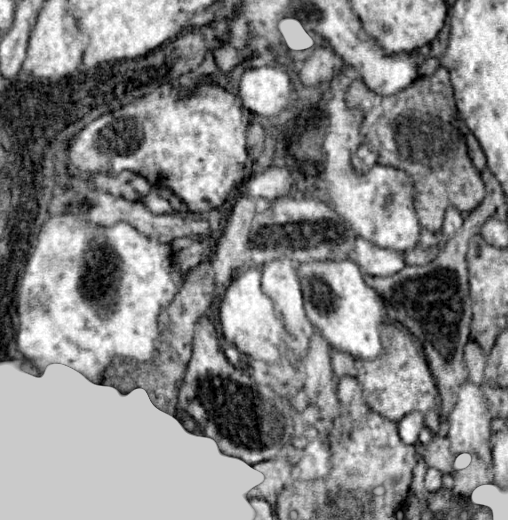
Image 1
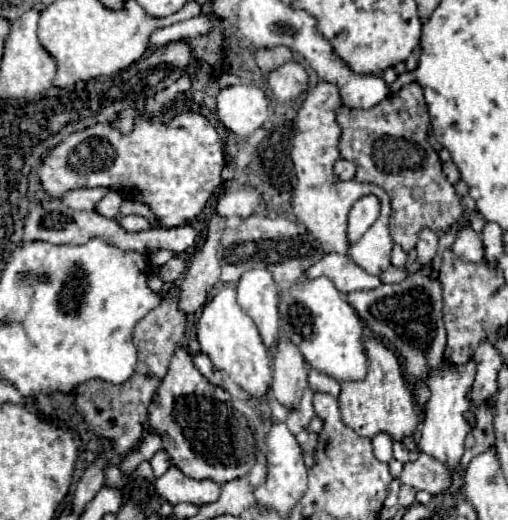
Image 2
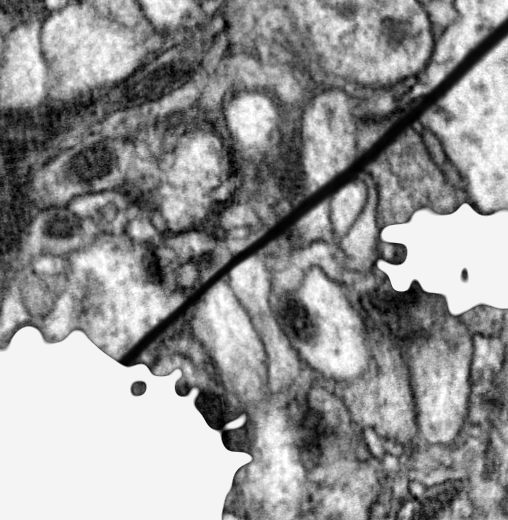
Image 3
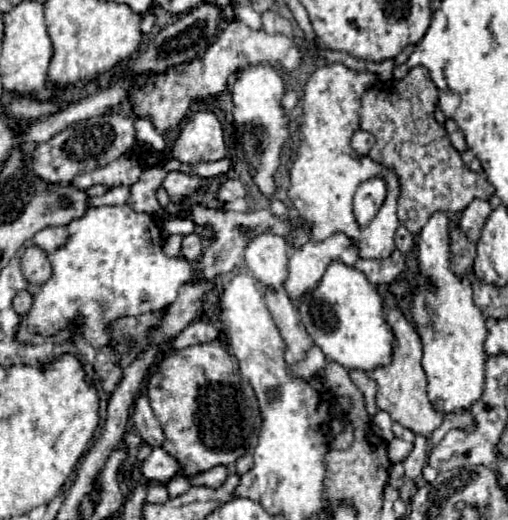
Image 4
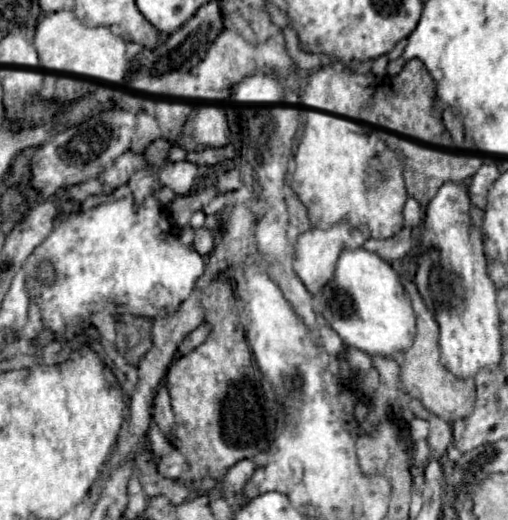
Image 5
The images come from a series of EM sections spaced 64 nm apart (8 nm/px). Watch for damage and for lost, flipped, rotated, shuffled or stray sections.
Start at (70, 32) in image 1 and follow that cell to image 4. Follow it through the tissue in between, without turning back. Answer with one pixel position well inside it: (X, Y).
(27, 49)

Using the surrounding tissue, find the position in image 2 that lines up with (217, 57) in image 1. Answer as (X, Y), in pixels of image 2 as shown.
(192, 73)

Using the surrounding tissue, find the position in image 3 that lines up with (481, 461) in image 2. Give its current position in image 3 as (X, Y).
(476, 456)

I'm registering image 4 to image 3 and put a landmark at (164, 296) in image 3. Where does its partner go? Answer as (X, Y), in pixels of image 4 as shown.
(165, 267)

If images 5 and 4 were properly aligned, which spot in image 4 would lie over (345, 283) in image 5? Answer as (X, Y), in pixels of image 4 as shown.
(331, 300)

